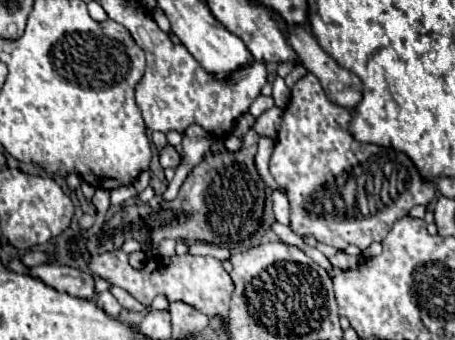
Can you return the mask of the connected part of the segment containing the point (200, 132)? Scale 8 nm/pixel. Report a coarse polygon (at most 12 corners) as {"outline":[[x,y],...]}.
{"outline":[[201,126],[185,128],[181,164],[162,196],[177,197],[183,180],[201,162],[213,136]]}

